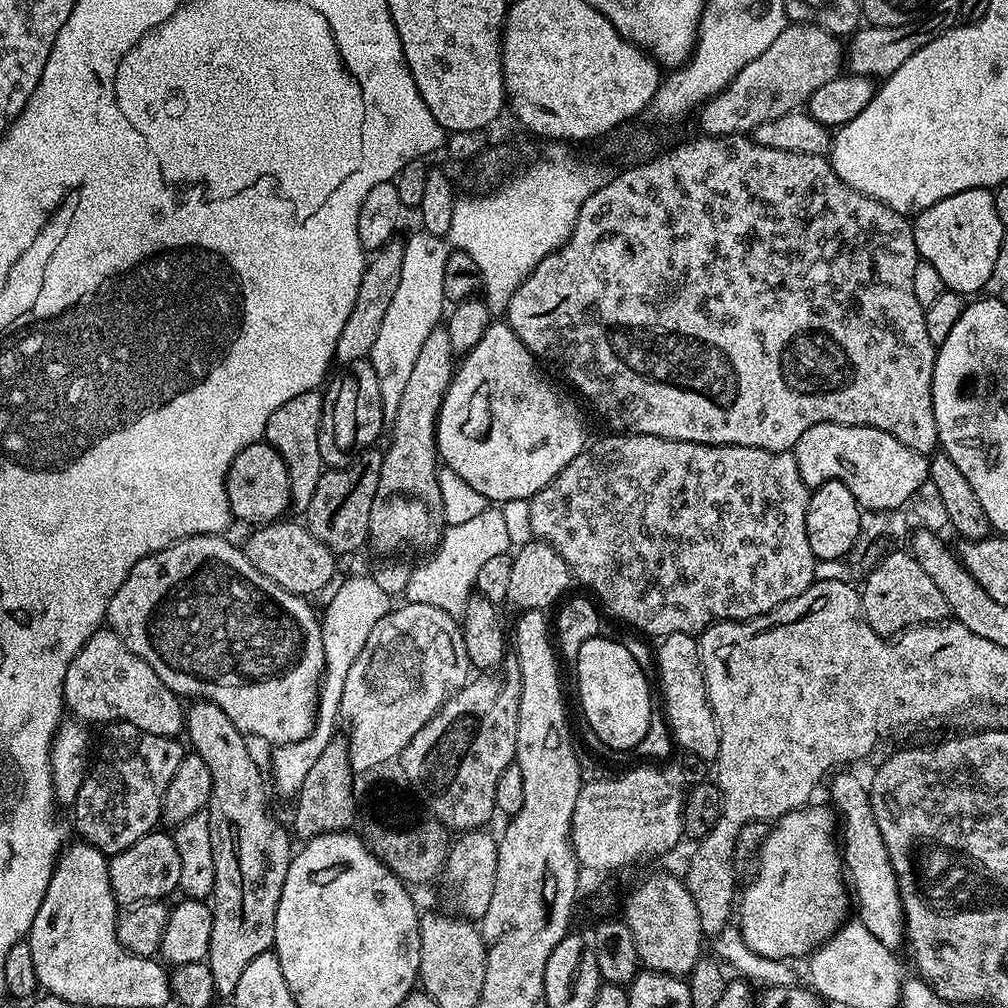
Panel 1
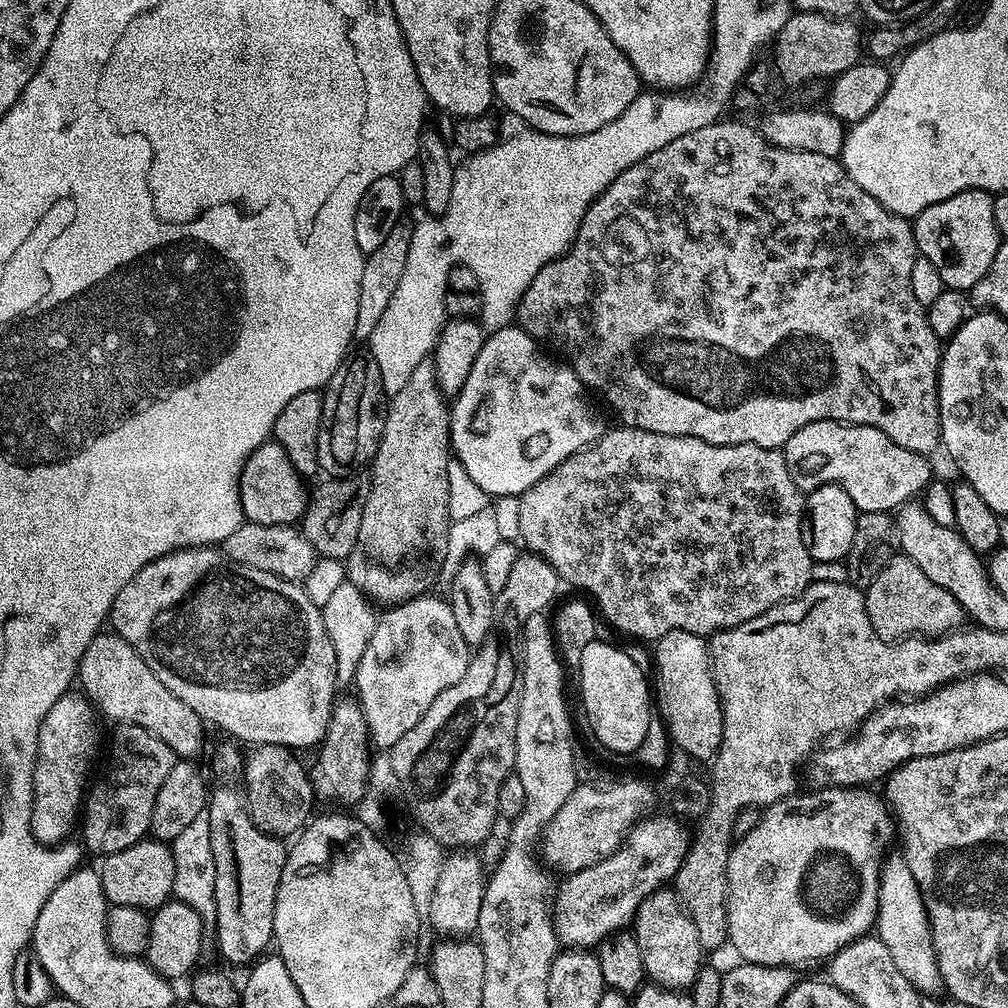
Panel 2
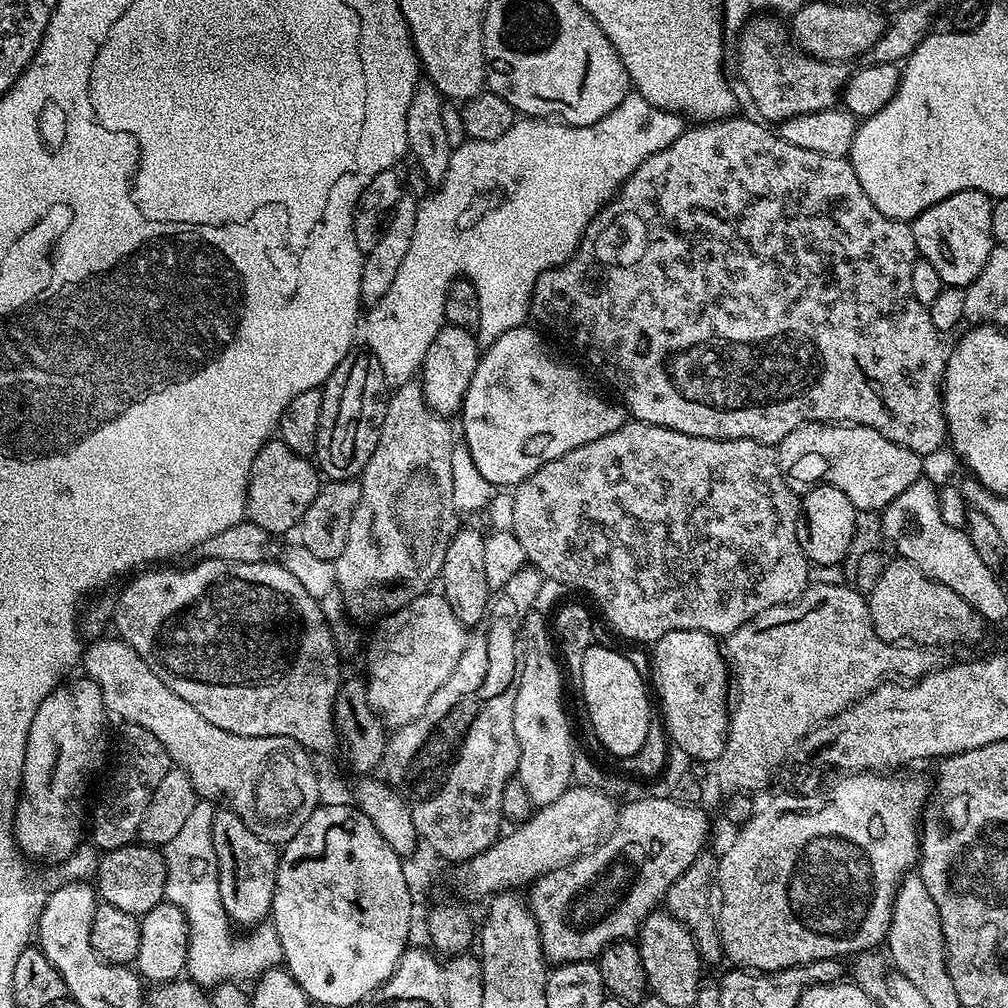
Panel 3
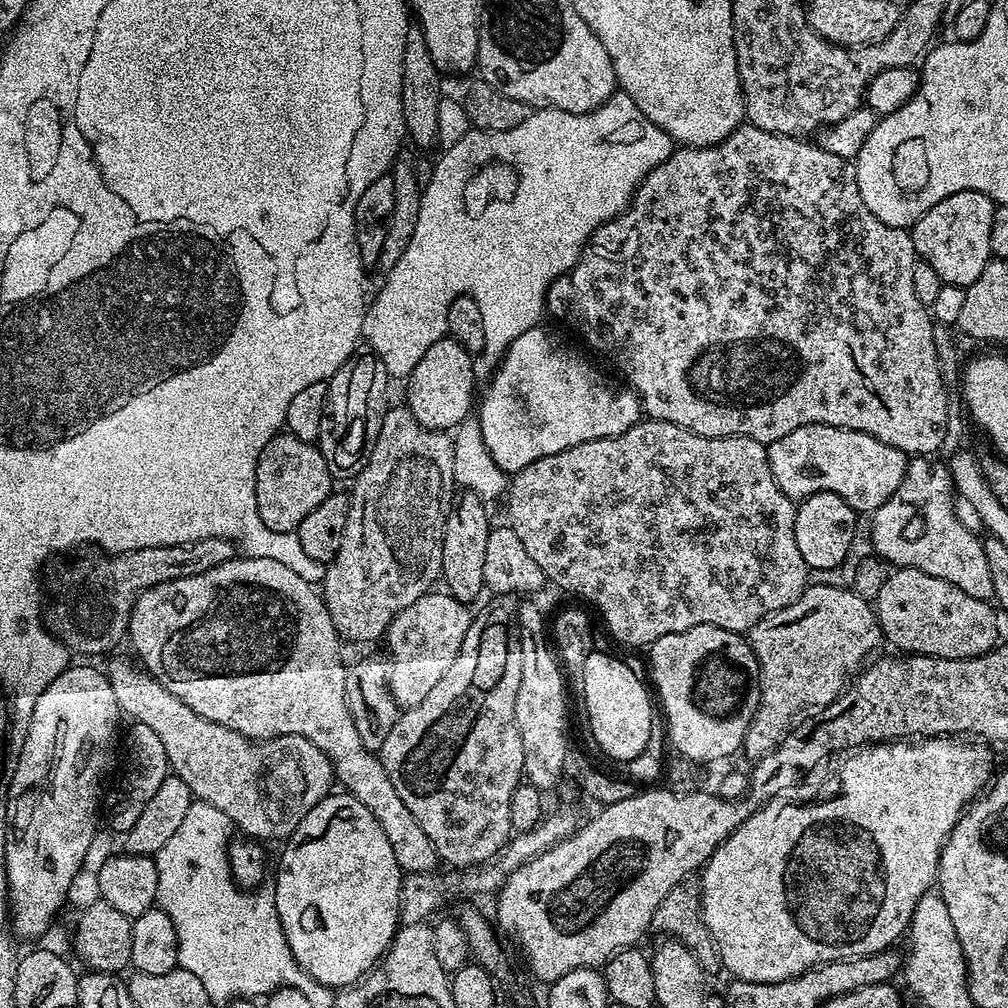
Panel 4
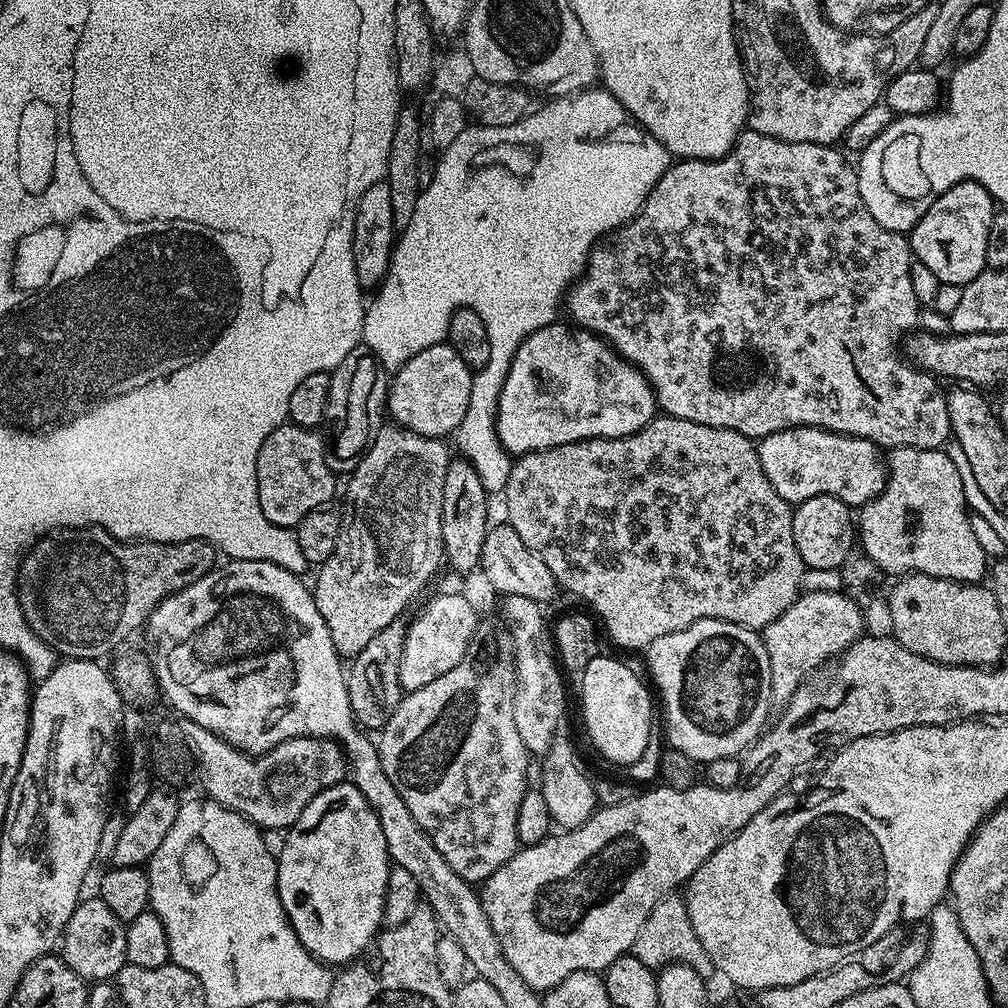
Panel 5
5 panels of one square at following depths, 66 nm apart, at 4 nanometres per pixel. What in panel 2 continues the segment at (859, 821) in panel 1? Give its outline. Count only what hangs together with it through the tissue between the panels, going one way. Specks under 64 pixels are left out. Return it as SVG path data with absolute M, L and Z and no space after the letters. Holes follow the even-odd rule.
M896 854L881 872L879 869L874 932L886 946L886 950L890 950L894 966L898 966L902 974L906 974L906 978L918 993L936 994L936 991L941 991L940 971L932 949L932 931L928 925L928 915L918 886L904 864L903 855Z

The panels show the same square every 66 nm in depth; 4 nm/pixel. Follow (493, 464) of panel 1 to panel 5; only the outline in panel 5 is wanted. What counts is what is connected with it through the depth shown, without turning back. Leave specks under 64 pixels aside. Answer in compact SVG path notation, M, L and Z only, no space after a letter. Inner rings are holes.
M557 322L547 324L542 330L534 330L534 334L521 342L514 354L514 362L510 362L496 407L496 433L502 446L513 457L541 452L575 440L629 436L645 428L657 415L656 395L639 368L634 367L632 361L621 355L607 339L571 327Z

